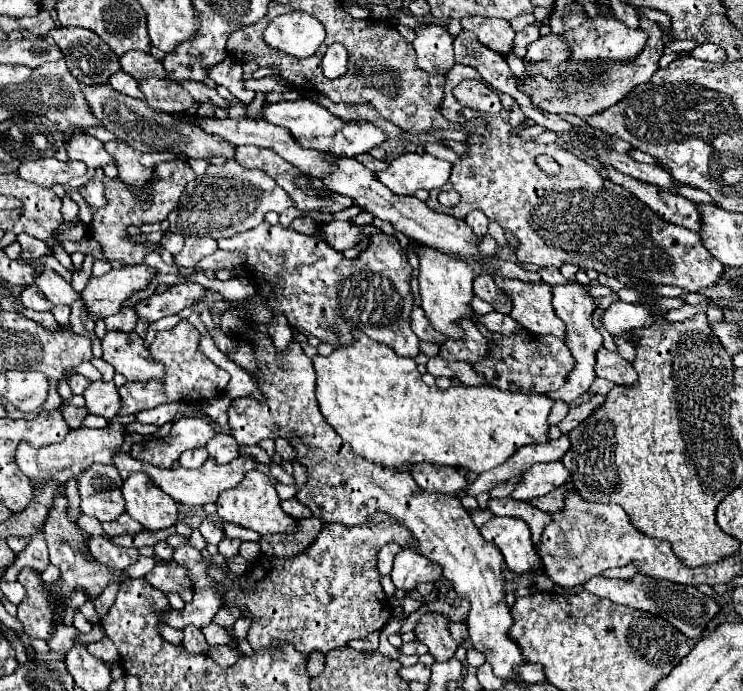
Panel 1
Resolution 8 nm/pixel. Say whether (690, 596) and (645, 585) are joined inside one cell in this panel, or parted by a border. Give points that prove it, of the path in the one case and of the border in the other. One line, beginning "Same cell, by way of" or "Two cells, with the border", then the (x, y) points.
Same cell, by way of (668, 596)

